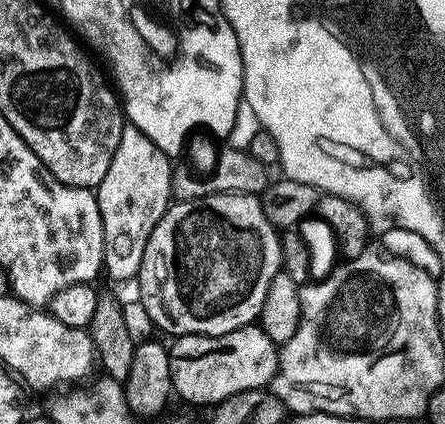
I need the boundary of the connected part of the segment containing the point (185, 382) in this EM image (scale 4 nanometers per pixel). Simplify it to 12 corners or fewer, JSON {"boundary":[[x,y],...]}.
{"boundary":[[257,324],[169,346],[170,384],[213,407],[269,386],[278,349]]}

